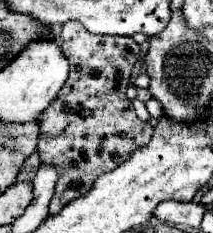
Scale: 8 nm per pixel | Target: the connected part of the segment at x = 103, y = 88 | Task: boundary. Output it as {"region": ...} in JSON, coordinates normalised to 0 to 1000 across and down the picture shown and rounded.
{"region":[[[319,94],[282,137],[282,206],[329,266],[329,326],[282,412],[197,489],[178,592],[188,687],[282,730],[235,918],[282,918],[291,884],[404,833],[469,747],[601,687],[723,567],[704,524],[667,524],[638,498],[620,438],[592,421],[620,283],[657,240],[657,197],[620,163],[451,155],[394,129],[376,94]]]}

